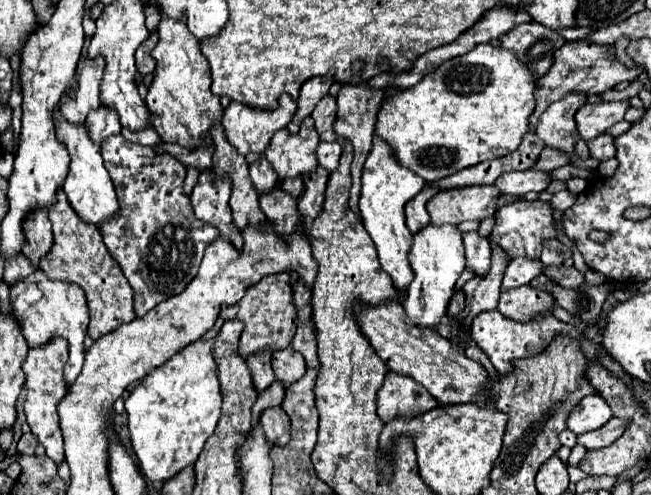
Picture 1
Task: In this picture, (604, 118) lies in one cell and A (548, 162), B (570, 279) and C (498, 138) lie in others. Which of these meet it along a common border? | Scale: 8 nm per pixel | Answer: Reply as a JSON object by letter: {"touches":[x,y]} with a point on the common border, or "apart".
{"A":"apart","B":"apart","C":"apart"}

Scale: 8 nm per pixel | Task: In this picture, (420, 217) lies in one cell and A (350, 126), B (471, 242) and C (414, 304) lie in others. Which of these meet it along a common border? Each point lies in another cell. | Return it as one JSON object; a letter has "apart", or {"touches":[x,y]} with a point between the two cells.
{"A":"apart","B":"apart","C":{"touches":[421,229]}}

